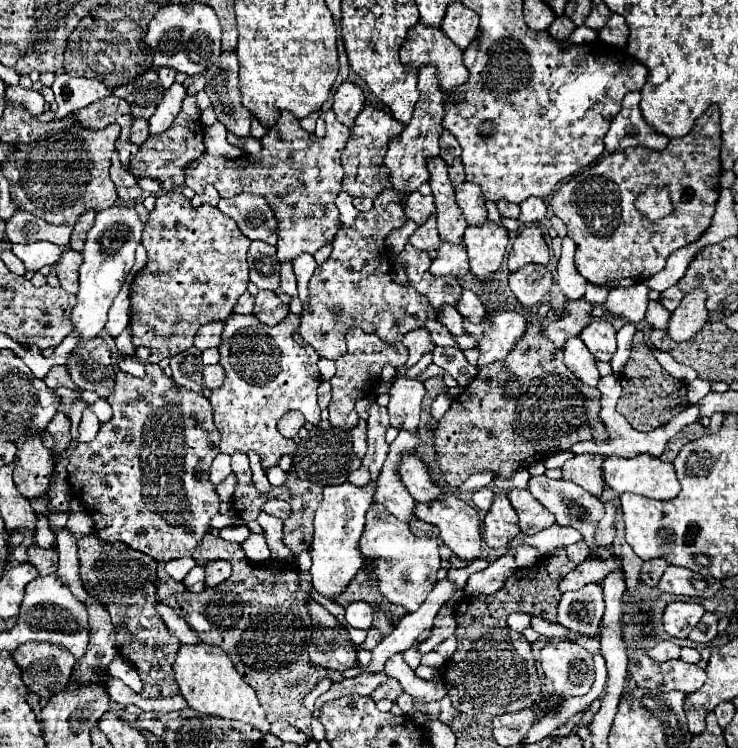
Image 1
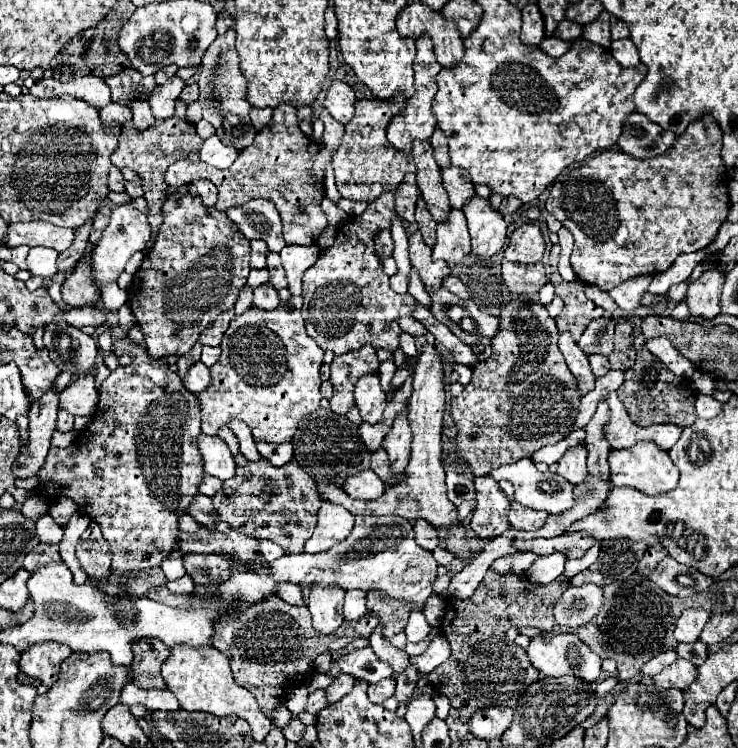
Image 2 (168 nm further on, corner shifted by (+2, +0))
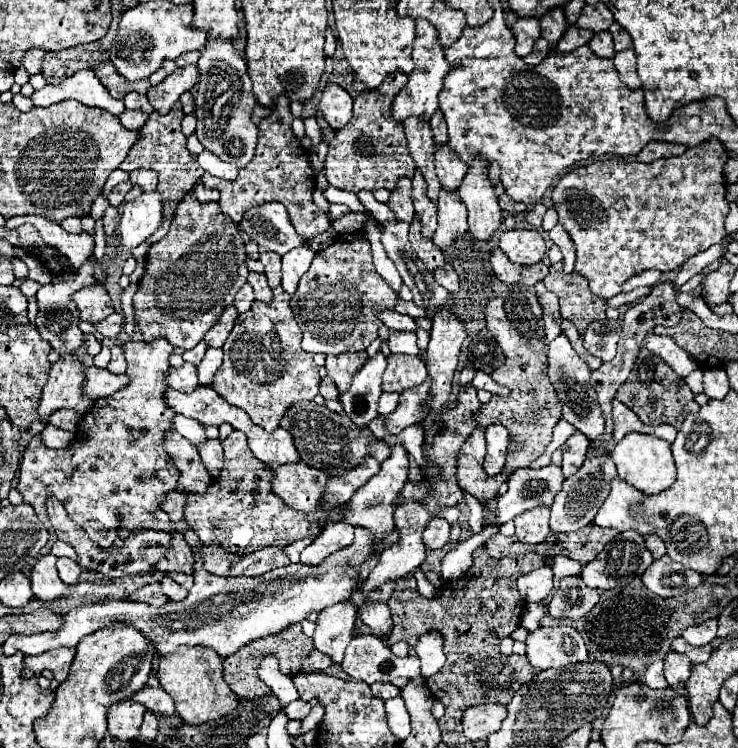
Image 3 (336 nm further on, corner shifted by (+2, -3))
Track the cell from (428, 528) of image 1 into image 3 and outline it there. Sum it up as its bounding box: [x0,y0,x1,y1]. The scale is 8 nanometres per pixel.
[423,518,451,550]

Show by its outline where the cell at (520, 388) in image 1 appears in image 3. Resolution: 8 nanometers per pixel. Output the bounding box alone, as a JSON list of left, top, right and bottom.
[475,288,561,472]

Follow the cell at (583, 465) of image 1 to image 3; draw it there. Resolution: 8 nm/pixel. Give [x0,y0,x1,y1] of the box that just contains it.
[561,432,589,478]

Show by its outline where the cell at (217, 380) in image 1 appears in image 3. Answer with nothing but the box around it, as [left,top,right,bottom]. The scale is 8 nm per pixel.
[167,364,197,392]

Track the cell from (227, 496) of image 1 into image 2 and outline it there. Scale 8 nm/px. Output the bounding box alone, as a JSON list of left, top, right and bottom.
[199,475,221,497]

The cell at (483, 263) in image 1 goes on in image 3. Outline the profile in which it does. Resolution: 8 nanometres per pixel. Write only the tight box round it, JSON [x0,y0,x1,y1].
[459,162,501,240]

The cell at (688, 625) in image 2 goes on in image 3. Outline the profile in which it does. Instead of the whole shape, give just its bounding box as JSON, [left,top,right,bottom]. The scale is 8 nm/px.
[683,620,717,646]

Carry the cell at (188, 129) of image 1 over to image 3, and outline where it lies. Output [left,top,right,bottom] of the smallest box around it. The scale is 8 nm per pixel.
[119,102,205,224]

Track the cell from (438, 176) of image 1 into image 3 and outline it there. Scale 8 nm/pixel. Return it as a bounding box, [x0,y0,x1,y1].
[403,116,441,202]

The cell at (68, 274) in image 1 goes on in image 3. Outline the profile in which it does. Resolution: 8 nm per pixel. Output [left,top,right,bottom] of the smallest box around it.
[73,284,115,322]

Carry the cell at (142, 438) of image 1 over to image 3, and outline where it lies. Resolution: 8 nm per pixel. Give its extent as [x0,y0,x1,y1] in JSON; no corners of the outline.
[17,338,179,546]

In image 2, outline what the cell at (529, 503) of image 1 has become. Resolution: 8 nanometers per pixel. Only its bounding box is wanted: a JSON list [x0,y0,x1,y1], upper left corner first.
[507,501,549,531]

